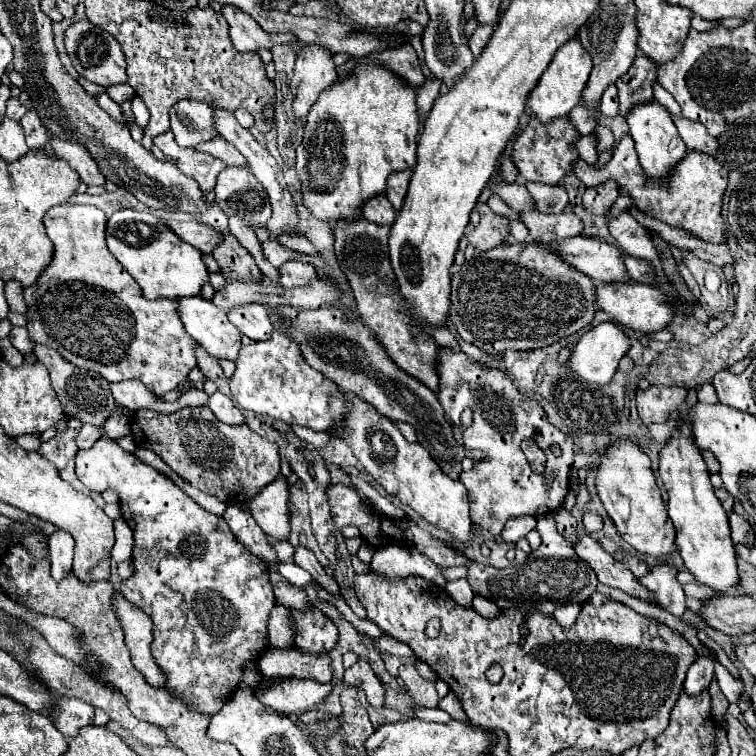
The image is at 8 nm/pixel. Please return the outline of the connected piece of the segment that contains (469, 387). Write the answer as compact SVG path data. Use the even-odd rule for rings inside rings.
M443 348L439 354L439 378L441 392L439 402L445 414L455 426L461 426L459 416L465 406L473 410L473 426L465 428L465 450L481 450L485 454L483 464L473 464L471 470L461 472L461 484L467 488L471 502L471 520L495 538L503 532L503 522L513 516L541 516L563 504L569 492L569 468L573 464L573 440L547 422L547 416L537 400L531 400L531 414L521 406L525 396L513 386L509 376L499 370L485 368L471 362L463 352L451 352ZM523 440L535 440L547 456L547 472L531 472L527 458L521 452ZM551 446L561 448L561 456L551 452Z

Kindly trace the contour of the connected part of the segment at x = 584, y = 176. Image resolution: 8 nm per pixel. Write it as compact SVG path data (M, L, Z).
M625 136L619 146L613 152L613 158L603 166L603 168L595 168L589 166L585 160L577 160L573 164L573 174L587 186L597 186L609 178L617 180L621 186L621 192L631 194L635 200L635 206L651 216L657 218L661 222L667 222L669 226L677 226L677 228L685 228L693 234L697 234L699 238L707 240L707 242L723 242L725 236L725 224L721 220L721 200L723 200L723 192L727 188L727 170L715 162L713 156L707 154L695 154L689 152L685 156L685 160L681 160L675 166L675 174L671 174L671 178L667 182L657 182L653 178L647 178L639 160L637 160L637 152L633 148L633 138Z

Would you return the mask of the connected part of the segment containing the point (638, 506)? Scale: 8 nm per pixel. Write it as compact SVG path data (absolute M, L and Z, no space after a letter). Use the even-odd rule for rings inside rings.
M619 440L605 452L597 470L595 486L597 496L601 498L621 538L631 544L639 554L663 560L673 554L673 550L677 550L675 528L667 516L667 506L651 472L651 462L633 442Z

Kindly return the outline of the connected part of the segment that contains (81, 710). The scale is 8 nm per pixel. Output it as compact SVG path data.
M59 696L55 708L51 710L51 716L55 718L55 728L63 736L75 736L79 728L93 722L93 706L77 698Z

